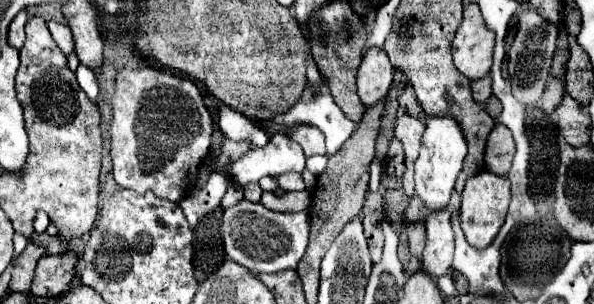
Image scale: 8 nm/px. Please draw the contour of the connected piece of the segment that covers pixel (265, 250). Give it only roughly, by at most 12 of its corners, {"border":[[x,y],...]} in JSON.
{"border":[[241,200],[223,212],[233,262],[253,274],[297,268],[307,212]]}

